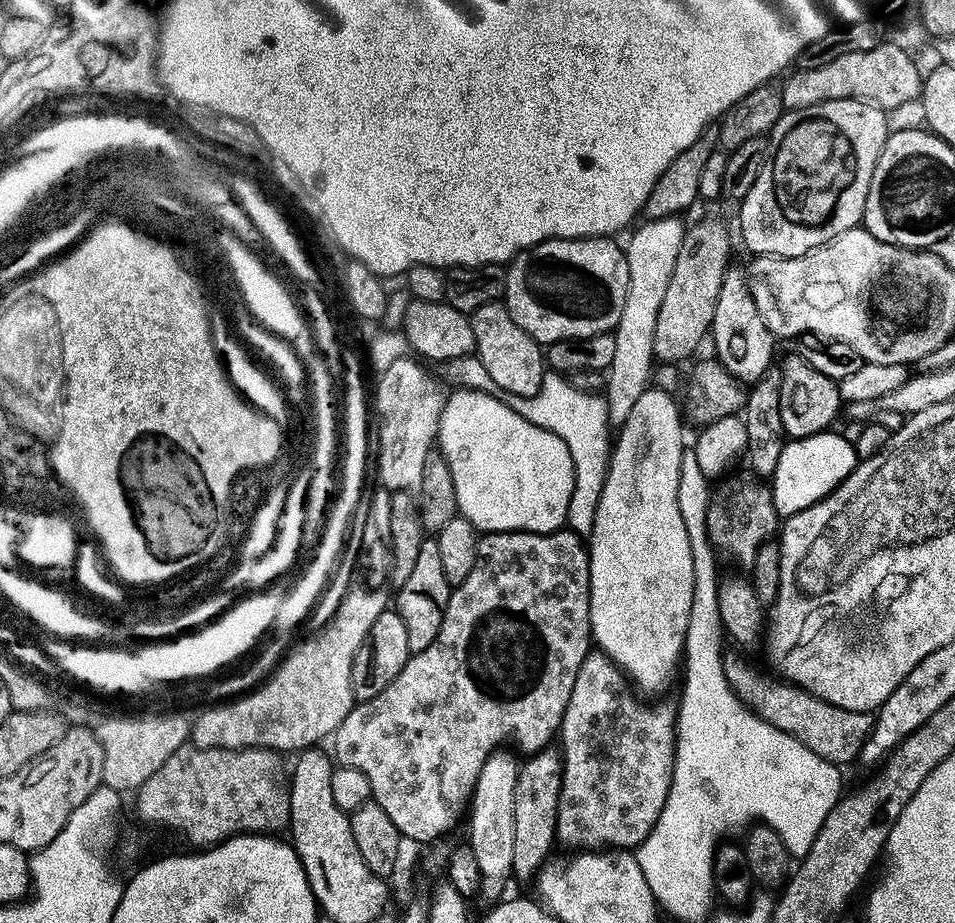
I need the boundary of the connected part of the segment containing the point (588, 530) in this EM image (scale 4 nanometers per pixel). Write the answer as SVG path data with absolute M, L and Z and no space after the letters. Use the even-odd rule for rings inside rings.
M560 374L545 375L538 394L533 396L508 396L506 402L522 418L534 422L534 426L550 430L566 442L566 450L570 450L570 458L574 462L574 494L570 494L570 506L568 507L567 527L576 532L582 538L592 535L594 526L594 514L598 514L598 498L602 498L604 483L608 477L608 462L614 447L614 436L610 431L608 422L607 402L603 395L595 396L595 391L575 388L571 379Z

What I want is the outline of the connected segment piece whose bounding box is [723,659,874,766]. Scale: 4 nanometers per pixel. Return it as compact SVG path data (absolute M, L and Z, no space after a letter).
M725 659L723 666L728 685L732 687L740 703L755 712L760 719L770 722L770 726L790 734L790 738L798 738L798 742L802 742L806 750L814 750L818 758L826 758L826 762L834 766L848 764L859 757L860 747L872 733L872 712L851 712L842 706L834 706L818 699L813 692L807 692L804 688L779 682L774 678L767 680L740 660Z

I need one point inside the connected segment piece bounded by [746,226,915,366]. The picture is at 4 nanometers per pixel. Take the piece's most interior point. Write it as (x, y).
(818, 293)

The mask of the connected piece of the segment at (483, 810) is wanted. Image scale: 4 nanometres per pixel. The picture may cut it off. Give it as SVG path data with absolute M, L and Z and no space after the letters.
M497 750L483 763L482 770L479 771L478 782L472 792L472 798L468 808L470 824L468 826L468 836L466 842L474 852L477 859L480 874L481 897L485 897L488 902L497 901L504 893L503 890L513 877L514 860L514 783L517 782L519 772L519 761L508 752L508 750Z

